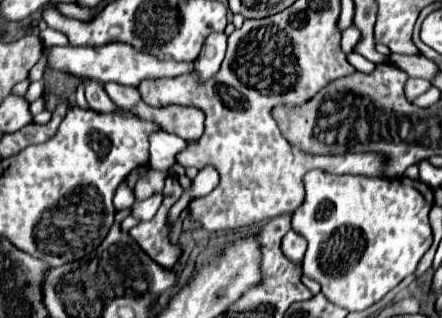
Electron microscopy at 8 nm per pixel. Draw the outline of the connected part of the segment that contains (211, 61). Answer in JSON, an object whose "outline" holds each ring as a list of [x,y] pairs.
{"outline":[[[212,33],[206,39],[202,53],[194,61],[194,71],[200,75],[202,81],[206,81],[206,77],[212,77],[220,69],[226,51],[226,37],[228,37],[226,33]]]}

